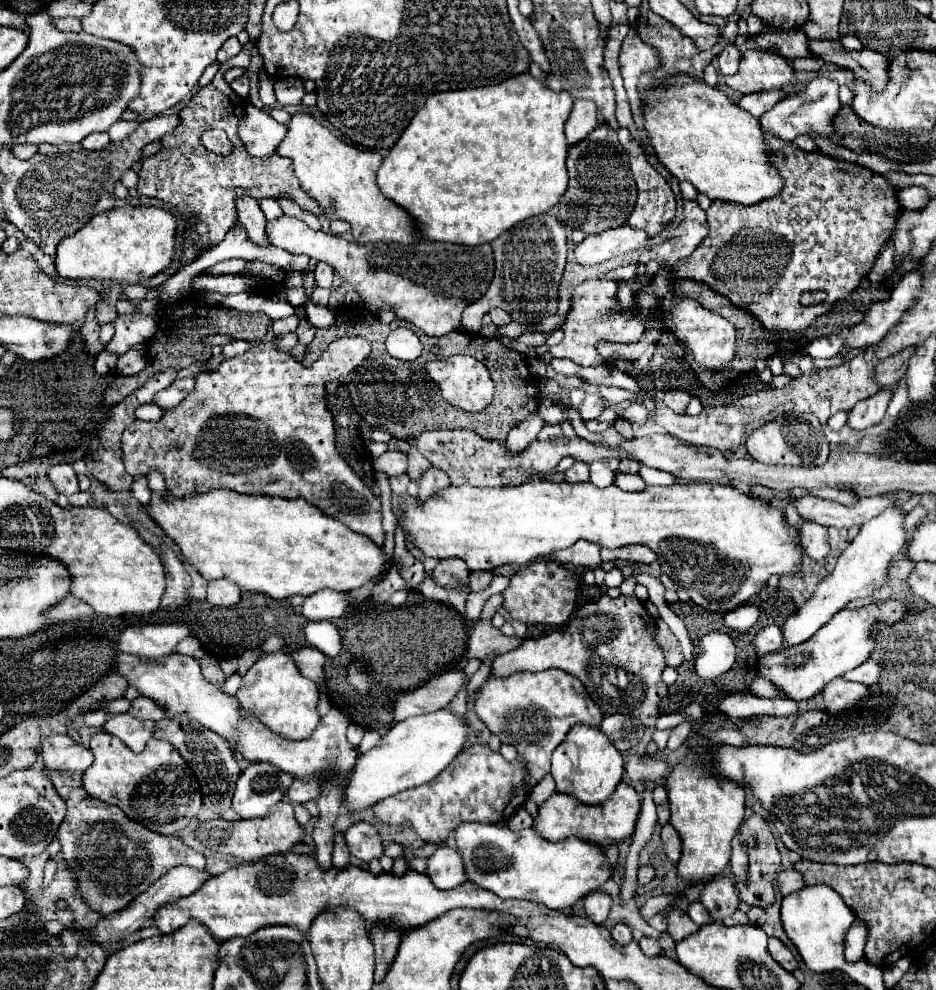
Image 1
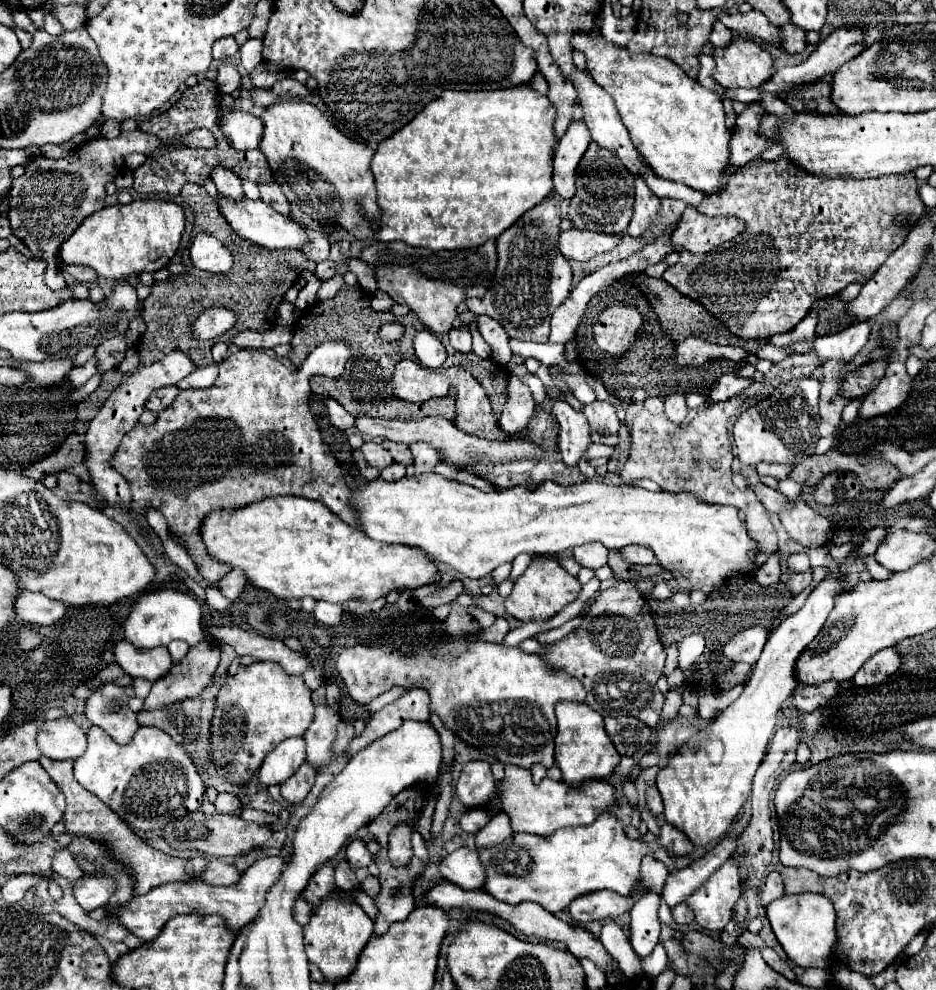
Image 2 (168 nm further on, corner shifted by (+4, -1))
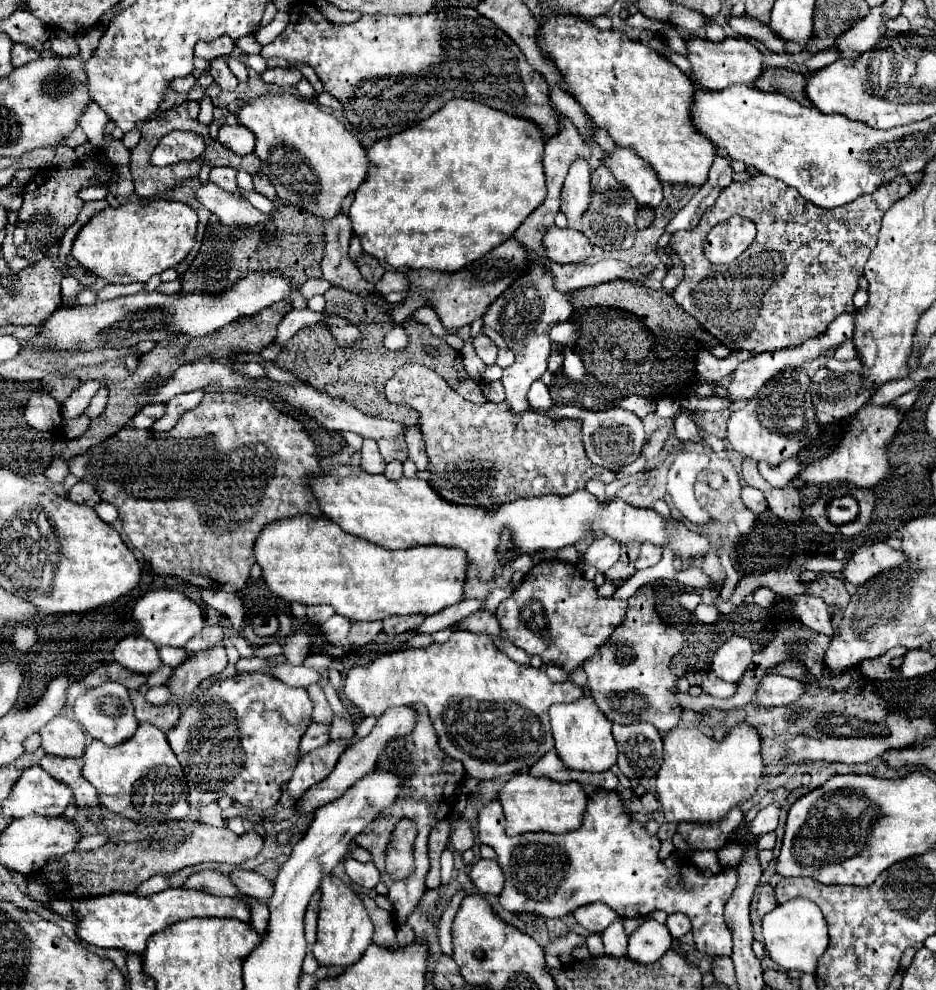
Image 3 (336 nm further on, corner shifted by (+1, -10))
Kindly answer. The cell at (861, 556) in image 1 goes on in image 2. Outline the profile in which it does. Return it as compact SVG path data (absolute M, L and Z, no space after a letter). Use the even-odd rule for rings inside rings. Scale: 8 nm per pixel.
M841 575L823 579L809 593L805 605L797 613L785 617L769 635L741 697L703 731L681 745L675 757L671 757L669 763L659 771L657 789L665 805L665 823L683 831L693 847L715 845L725 837L729 825L737 819L751 791L753 775L763 761L765 747L775 731L777 713L795 691L795 659L819 635L835 605L833 599L849 589L851 583Z

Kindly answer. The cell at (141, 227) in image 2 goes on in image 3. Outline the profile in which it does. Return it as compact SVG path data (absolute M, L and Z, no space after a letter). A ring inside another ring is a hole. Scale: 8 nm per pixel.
M148 200L126 202L118 208L108 206L92 216L78 232L72 256L92 274L112 284L146 282L154 274L178 266L194 246L198 216L182 202Z

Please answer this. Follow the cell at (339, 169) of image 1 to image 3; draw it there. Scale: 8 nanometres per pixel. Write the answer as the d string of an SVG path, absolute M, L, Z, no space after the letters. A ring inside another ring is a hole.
M266 92L250 98L244 106L240 106L236 110L236 120L256 136L254 154L260 158L262 172L266 172L266 176L276 188L278 198L284 204L298 206L320 218L330 218L340 212L342 200L350 192L356 192L356 188L368 176L366 150L352 136L352 132L344 128L344 124L336 116L332 116L330 112L324 112L316 102L292 96L292 94Z

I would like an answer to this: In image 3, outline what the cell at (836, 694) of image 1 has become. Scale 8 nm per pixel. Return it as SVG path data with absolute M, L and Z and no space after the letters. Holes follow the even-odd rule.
M766 674L756 688L756 704L760 706L782 706L796 702L804 692L804 684L794 678L784 678L778 674Z

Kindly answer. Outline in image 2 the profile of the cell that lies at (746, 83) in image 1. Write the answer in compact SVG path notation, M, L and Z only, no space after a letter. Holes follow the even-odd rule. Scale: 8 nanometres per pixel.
M733 39L733 43L725 51L713 51L717 67L713 71L713 79L721 83L725 89L757 89L773 75L773 59L771 55L751 39Z

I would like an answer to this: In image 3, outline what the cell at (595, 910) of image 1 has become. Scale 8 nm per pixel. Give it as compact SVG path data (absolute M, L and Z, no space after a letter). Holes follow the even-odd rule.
M594 902L594 904L586 904L586 906L578 908L574 912L574 918L588 932L602 934L618 918L618 914L610 906L606 906L602 902Z

